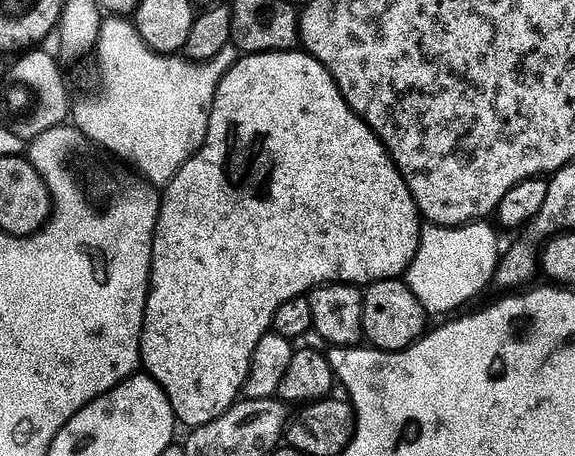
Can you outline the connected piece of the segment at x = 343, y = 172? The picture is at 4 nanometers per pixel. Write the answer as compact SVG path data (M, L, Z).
M303 49L267 51L263 55L245 54L237 58L236 64L218 85L203 147L198 154L190 157L190 161L186 161L186 165L182 165L179 173L162 191L160 215L156 219L156 232L152 238L151 283L140 338L143 370L164 390L177 420L183 426L185 423L185 428L206 425L222 417L222 413L229 411L241 398L254 349L258 349L258 341L269 334L278 305L299 295L308 295L315 287L326 283L367 285L383 279L401 278L416 259L421 234L422 216L402 173L394 165L383 141L369 129L366 121L356 116L354 109L350 109L327 69Z

